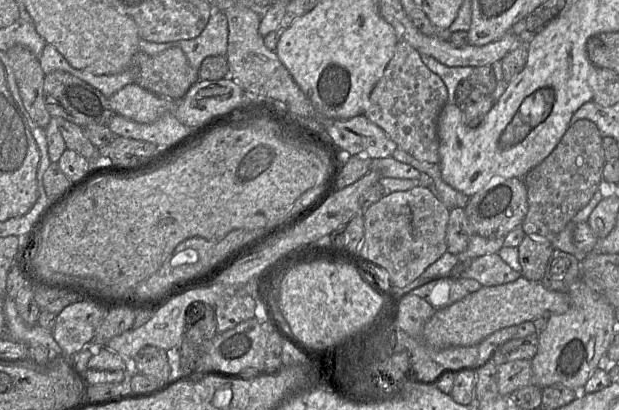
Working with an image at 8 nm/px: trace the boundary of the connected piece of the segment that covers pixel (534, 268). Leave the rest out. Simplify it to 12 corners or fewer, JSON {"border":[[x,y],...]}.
{"border":[[526,235],[517,247],[521,275],[541,282],[554,251]]}

